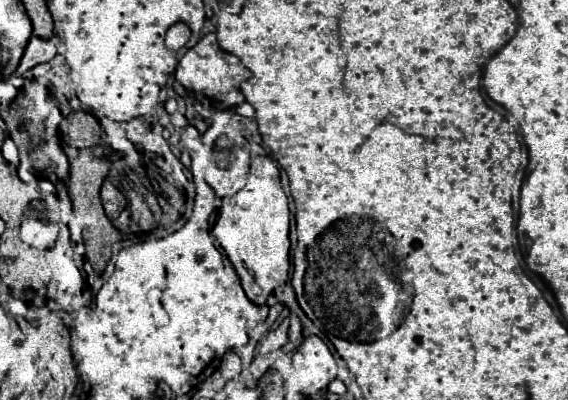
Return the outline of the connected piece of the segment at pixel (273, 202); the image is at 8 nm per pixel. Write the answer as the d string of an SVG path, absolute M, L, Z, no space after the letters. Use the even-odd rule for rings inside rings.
M253 156L247 186L235 196L227 198L225 210L221 200L221 206L217 210L217 220L211 228L217 242L227 252L227 258L231 260L233 268L237 270L243 290L253 304L263 304L275 286L281 286L283 282L289 280L291 269L289 198L283 192L277 174L279 174L277 166L271 168L271 164L263 164L263 156ZM237 200L249 200L249 202L245 206L239 206Z

